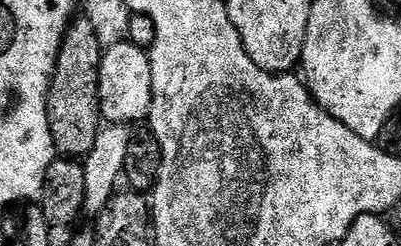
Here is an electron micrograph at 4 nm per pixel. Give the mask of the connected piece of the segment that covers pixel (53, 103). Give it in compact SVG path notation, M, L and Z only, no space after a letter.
M87 17L77 18L67 30L58 55L58 67L51 80L49 117L53 137L57 148L75 159L90 153L104 127L99 87L103 52L90 20Z

